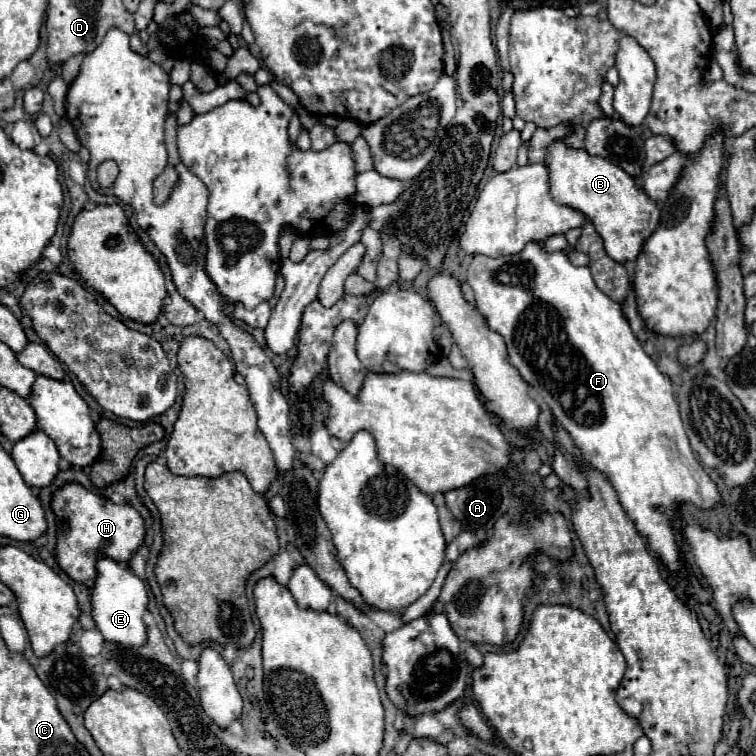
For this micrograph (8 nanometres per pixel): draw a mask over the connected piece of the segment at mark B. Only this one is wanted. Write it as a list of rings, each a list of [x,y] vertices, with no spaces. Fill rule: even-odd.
[[[551,143],[547,147],[549,157],[549,183],[551,195],[557,203],[579,209],[593,221],[597,233],[605,241],[605,251],[611,259],[625,263],[635,261],[643,243],[657,229],[661,209],[657,203],[629,177],[621,167],[615,167],[603,157],[587,155],[587,151],[567,151],[563,143]]]

